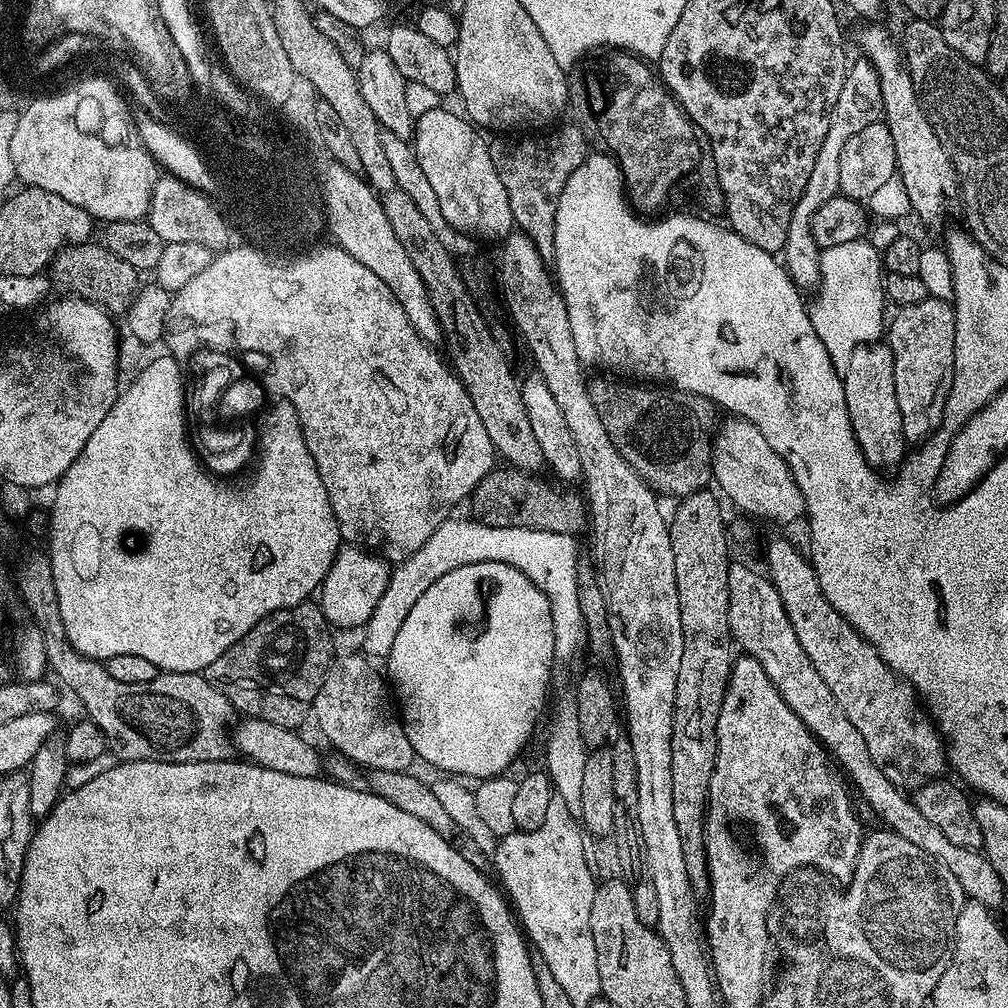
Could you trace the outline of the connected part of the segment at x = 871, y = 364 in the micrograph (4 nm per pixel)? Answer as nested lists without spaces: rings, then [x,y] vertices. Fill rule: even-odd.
[[[887,343],[863,344],[854,350],[850,366],[842,373],[850,426],[856,435],[860,452],[870,467],[895,469],[905,459],[906,441],[898,394],[894,394],[894,354]]]

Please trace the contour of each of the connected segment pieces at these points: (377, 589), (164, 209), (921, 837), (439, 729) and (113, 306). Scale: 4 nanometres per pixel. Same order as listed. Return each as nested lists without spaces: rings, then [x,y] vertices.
[[[359,546],[341,547],[323,584],[318,589],[318,603],[329,625],[336,630],[339,628],[363,629],[370,614],[374,614],[382,594],[386,594],[389,575],[390,564],[383,556]]]
[[[157,175],[146,219],[154,234],[158,234],[158,238],[162,238],[165,244],[198,242],[200,246],[213,250],[223,250],[230,244],[228,240],[230,224],[225,215],[207,195],[191,188],[176,176]]]
[[[729,563],[728,593],[730,594],[728,621],[733,641],[739,647],[741,644],[744,647],[741,649],[747,655],[753,656],[762,666],[762,670],[766,670],[770,682],[774,682],[790,710],[794,710],[794,714],[802,718],[804,725],[831,753],[847,777],[850,780],[852,778],[851,783],[853,785],[856,783],[860,787],[865,800],[884,819],[883,827],[906,838],[906,842],[918,846],[918,850],[926,850],[926,854],[930,854],[938,863],[946,866],[946,870],[950,870],[958,878],[969,901],[985,904],[993,910],[999,909],[999,904],[1006,896],[1006,890],[998,878],[998,870],[994,870],[994,866],[990,864],[983,851],[954,846],[954,842],[950,842],[950,838],[946,838],[946,834],[942,834],[942,830],[938,830],[934,822],[922,818],[916,803],[909,797],[908,800],[904,797],[907,796],[905,789],[897,788],[894,782],[890,782],[890,778],[886,778],[886,774],[882,774],[878,762],[874,762],[873,756],[870,755],[870,749],[867,748],[862,734],[858,734],[854,722],[846,718],[846,710],[838,706],[838,698],[834,698],[834,693],[831,692],[830,686],[826,686],[822,674],[814,670],[814,662],[810,662],[806,650],[802,650],[802,642],[798,642],[798,634],[794,634],[790,618],[786,618],[782,598],[767,575],[763,571],[755,572],[744,564]]]
[[[474,562],[470,566],[458,566],[458,570],[450,570],[450,574],[442,574],[442,578],[438,578],[438,582],[434,582],[434,586],[430,586],[430,590],[426,590],[426,594],[422,594],[418,602],[414,602],[410,614],[406,614],[406,622],[402,622],[401,628],[398,629],[386,664],[389,672],[387,675],[390,680],[392,675],[391,683],[398,697],[398,708],[402,713],[406,738],[410,738],[410,746],[415,750],[417,757],[436,768],[441,768],[444,771],[441,773],[451,774],[456,778],[473,776],[473,781],[479,782],[490,776],[507,773],[508,767],[515,762],[516,755],[527,746],[528,739],[531,738],[532,731],[544,712],[544,703],[548,700],[548,679],[552,676],[552,664],[554,665],[555,660],[552,607],[546,594],[542,594],[542,590],[538,590],[538,586],[534,586],[534,582],[526,578],[522,570],[506,562]]]
[[[100,242],[69,244],[52,259],[50,265],[50,284],[57,293],[77,300],[89,300],[109,314],[127,313],[135,300],[138,291],[138,273],[130,262],[122,262],[118,254],[114,254]]]

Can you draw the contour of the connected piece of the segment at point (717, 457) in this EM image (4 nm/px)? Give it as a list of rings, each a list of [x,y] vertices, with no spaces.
[[[728,418],[725,424],[723,421],[719,425],[712,449],[712,475],[714,484],[717,484],[715,487],[721,493],[724,491],[742,511],[749,512],[749,514],[744,513],[749,517],[761,516],[762,519],[773,520],[776,524],[792,524],[796,519],[804,516],[804,499],[798,490],[798,482],[794,482],[792,472],[786,466],[786,462],[778,454],[774,454],[770,442],[766,442],[762,430],[758,430],[758,426],[754,426],[754,422]]]

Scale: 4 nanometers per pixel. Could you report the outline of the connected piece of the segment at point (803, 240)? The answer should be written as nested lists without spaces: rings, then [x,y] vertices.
[[[867,59],[849,63],[848,72],[844,75],[842,91],[838,94],[838,102],[834,102],[834,110],[830,114],[830,130],[826,130],[826,138],[822,138],[822,146],[818,150],[818,158],[814,158],[814,166],[810,170],[810,178],[806,178],[806,186],[790,214],[790,230],[786,230],[786,242],[782,253],[782,263],[788,270],[797,288],[815,289],[820,283],[820,254],[822,249],[814,242],[812,219],[822,202],[830,202],[840,190],[838,173],[842,162],[842,146],[863,130],[865,126],[877,123],[881,119],[882,86],[878,82],[878,74]]]

